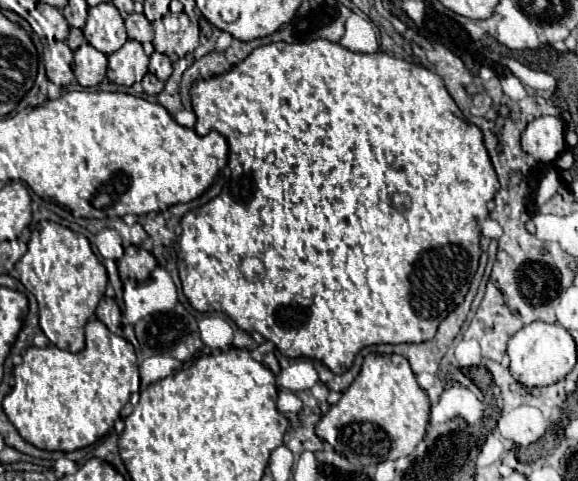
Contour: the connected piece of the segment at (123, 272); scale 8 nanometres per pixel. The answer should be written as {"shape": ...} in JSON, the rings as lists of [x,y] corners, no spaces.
{"shape":[[[130,246],[130,248],[126,248],[126,252],[118,261],[117,266],[123,282],[128,279],[144,281],[156,268],[156,258],[150,252],[146,252],[142,246]]]}

